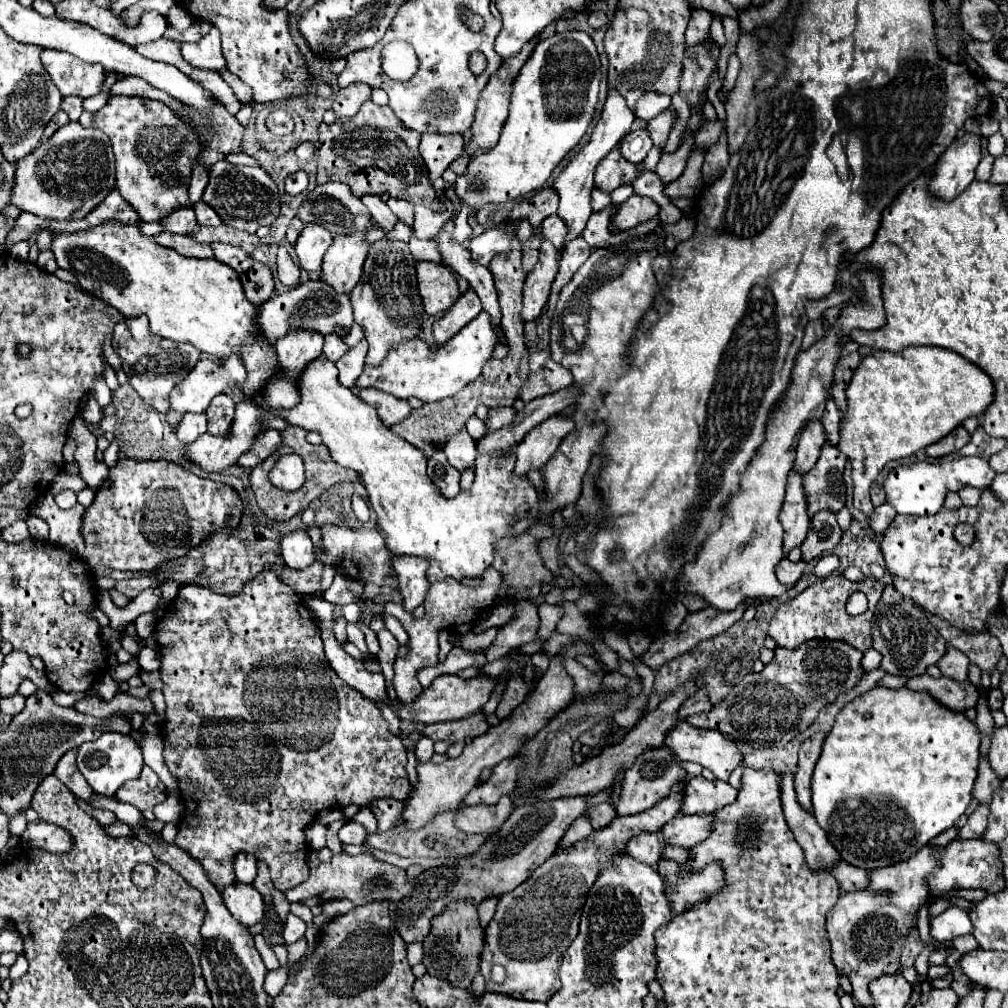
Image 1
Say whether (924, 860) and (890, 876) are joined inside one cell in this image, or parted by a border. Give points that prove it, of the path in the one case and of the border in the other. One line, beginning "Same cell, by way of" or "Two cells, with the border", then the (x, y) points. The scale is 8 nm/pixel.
Same cell, by way of (909, 874)

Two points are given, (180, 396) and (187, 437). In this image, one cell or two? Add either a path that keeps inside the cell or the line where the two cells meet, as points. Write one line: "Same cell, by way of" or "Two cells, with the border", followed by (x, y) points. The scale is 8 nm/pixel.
Two cells, with the border (175, 432), (177, 430), (178, 424), (184, 419), (184, 416), (187, 413), (206, 412)

